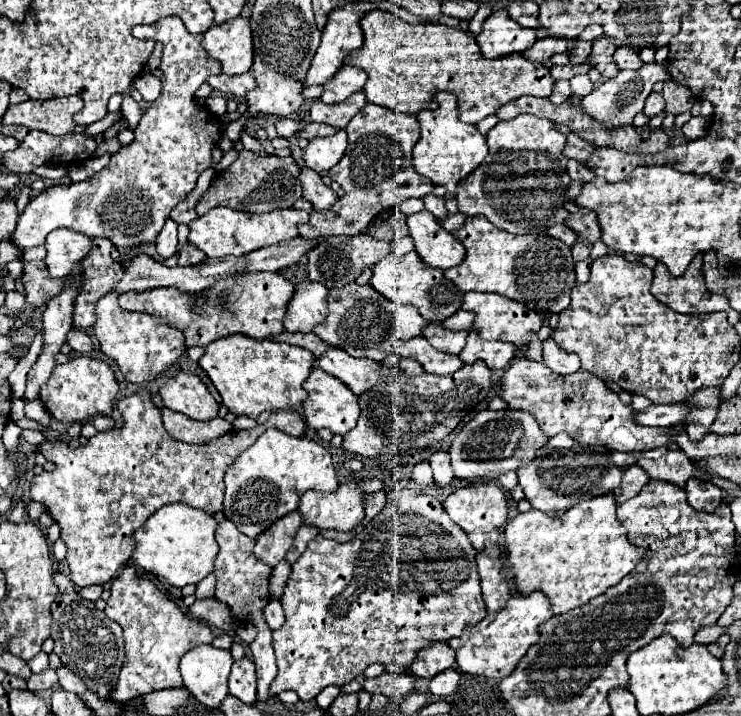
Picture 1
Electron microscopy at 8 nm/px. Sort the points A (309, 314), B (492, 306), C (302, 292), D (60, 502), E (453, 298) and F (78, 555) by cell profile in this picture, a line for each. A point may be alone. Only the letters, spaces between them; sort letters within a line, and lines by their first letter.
A C
B
D F
E

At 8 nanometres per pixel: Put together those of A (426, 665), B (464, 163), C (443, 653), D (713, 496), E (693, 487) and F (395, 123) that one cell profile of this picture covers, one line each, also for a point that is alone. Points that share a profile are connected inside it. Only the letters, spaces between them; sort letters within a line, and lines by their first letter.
A C
B
D E
F

